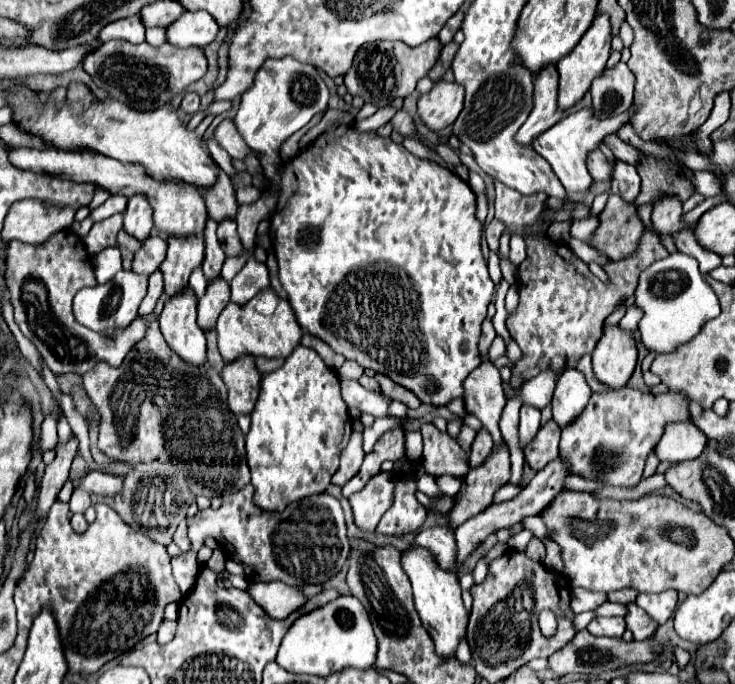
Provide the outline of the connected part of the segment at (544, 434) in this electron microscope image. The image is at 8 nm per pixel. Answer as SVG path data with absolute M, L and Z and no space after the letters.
M549 420L545 426L541 426L535 440L523 450L525 460L531 468L539 470L555 460L555 456L559 456L559 432L561 430L555 420Z

